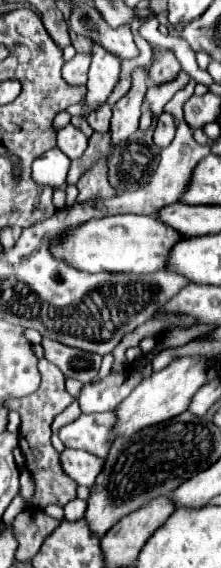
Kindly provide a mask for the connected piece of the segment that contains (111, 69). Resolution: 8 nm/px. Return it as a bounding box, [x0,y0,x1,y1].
[67,44,119,116]

